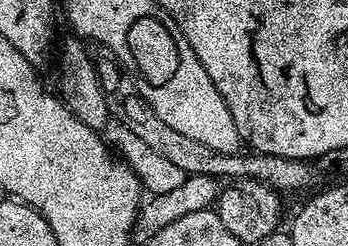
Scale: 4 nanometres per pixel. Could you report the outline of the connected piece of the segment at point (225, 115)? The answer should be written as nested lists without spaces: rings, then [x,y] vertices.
[[[170,25],[170,33],[174,33],[174,45],[178,45],[178,57],[182,57],[182,69],[178,69],[178,77],[174,77],[174,81],[166,81],[162,89],[148,89],[148,83],[138,81],[139,92],[145,96],[152,111],[173,130],[180,131],[181,134],[188,135],[189,138],[196,139],[207,147],[212,147],[213,151],[239,152],[243,140],[238,134],[236,123],[232,123],[232,111],[228,111],[228,103],[224,103],[220,91],[216,91],[216,83],[208,79],[204,63],[196,59],[196,51],[188,47],[188,39],[184,39],[180,27]]]

